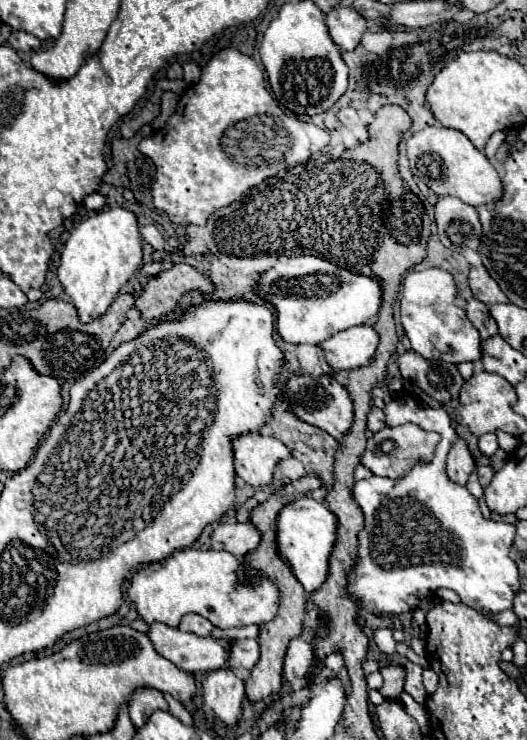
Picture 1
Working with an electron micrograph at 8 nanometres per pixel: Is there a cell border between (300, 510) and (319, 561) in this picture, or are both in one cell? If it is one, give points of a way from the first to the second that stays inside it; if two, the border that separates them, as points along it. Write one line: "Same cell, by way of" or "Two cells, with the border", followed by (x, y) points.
Same cell, by way of (303, 537)

